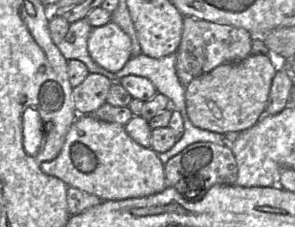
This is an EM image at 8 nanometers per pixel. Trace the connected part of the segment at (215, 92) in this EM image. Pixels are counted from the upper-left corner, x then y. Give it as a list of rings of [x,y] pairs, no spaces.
[[[250,54],[246,58],[221,64],[192,79],[185,88],[186,110],[191,122],[198,128],[233,136],[255,125],[264,115],[271,83],[278,64],[272,54]]]

